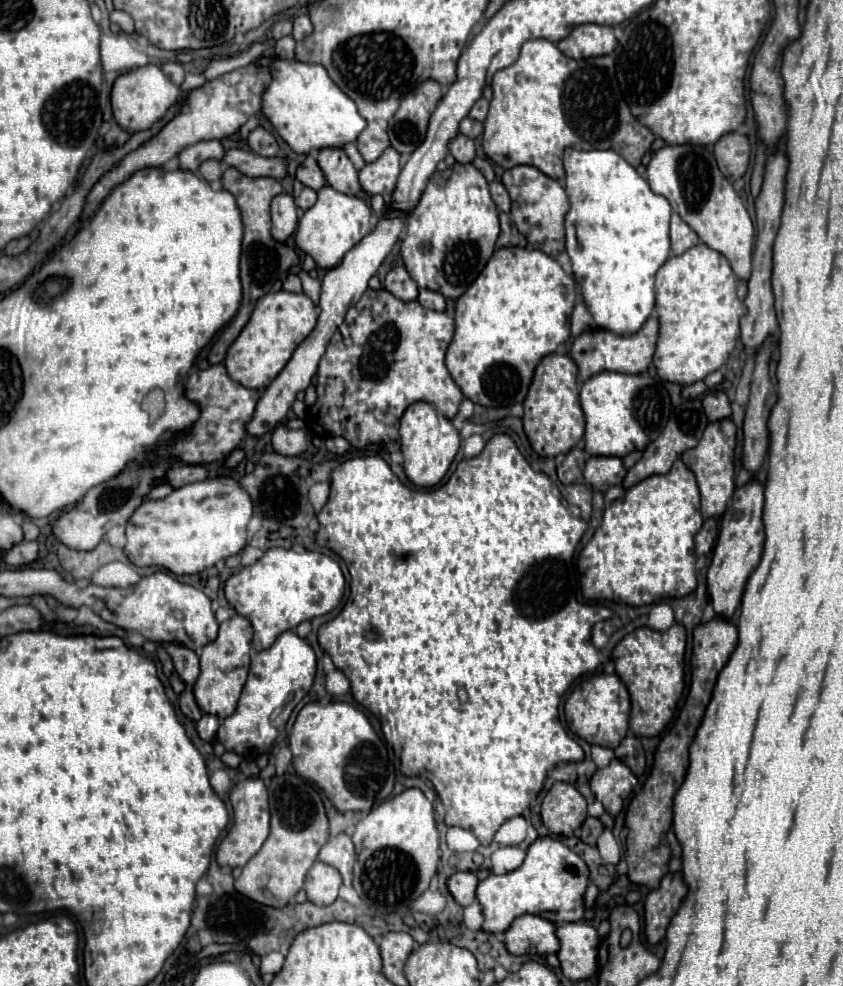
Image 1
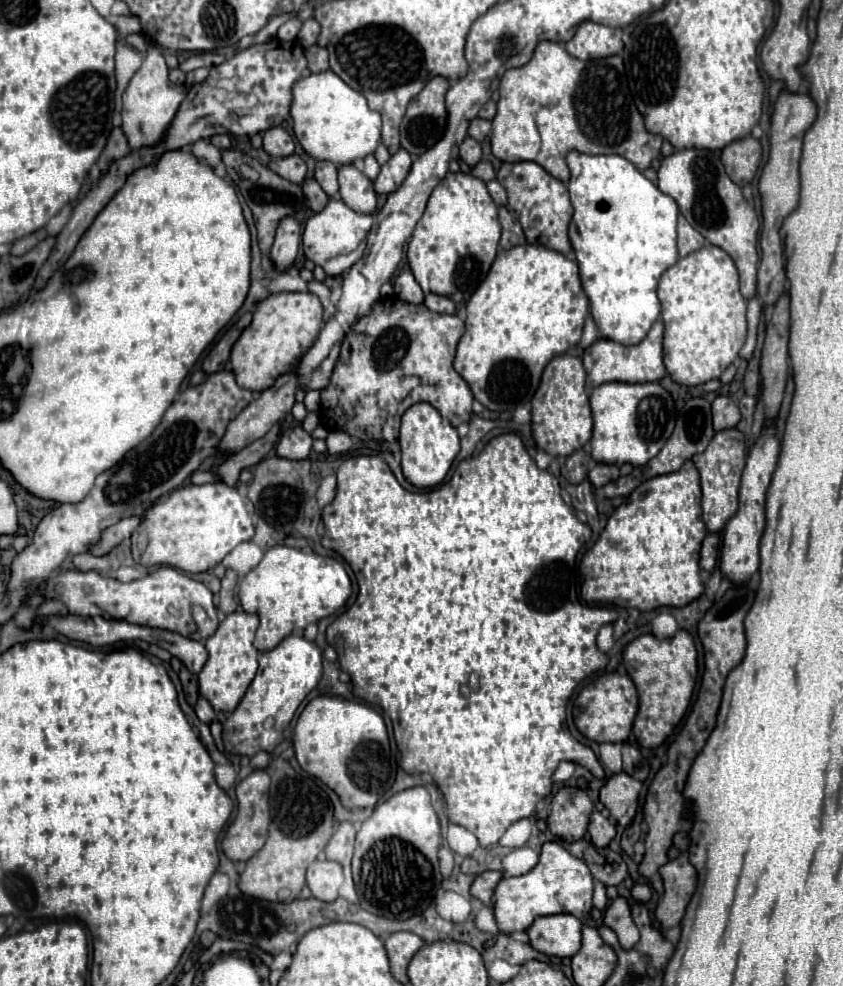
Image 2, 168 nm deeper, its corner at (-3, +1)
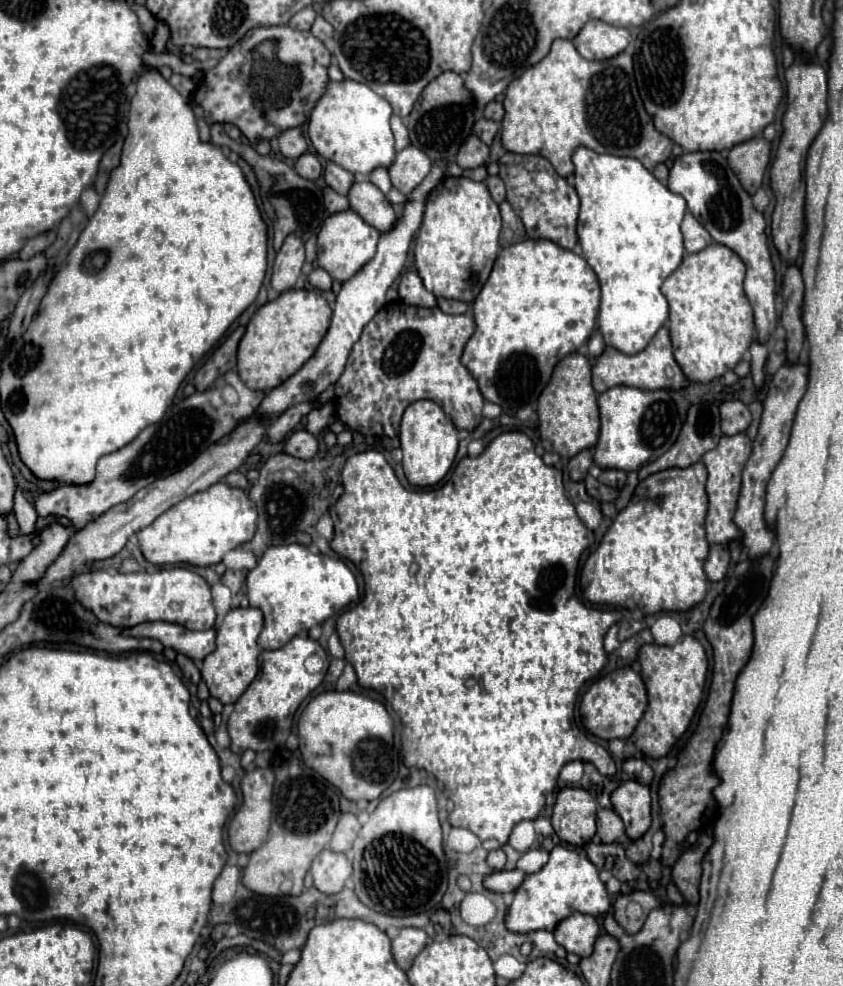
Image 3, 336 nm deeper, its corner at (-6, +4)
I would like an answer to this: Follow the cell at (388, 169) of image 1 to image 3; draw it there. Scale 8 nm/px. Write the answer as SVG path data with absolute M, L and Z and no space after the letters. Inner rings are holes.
M407 146L405 150L397 152L397 158L389 168L393 186L405 196L411 194L429 172L431 172L429 156L425 156L425 152L421 152L415 146Z

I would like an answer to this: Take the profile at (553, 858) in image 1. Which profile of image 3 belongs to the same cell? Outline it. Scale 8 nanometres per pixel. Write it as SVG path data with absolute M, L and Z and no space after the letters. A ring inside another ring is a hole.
M555 846L549 854L549 862L537 874L529 874L523 880L521 888L517 888L505 924L511 932L521 932L521 934L535 930L553 932L561 920L565 920L575 912L601 916L609 908L611 908L611 896L605 890L605 884L599 880L595 864L575 850Z

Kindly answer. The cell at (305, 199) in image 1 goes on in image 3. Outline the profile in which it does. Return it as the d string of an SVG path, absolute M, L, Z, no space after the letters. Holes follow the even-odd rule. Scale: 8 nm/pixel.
M325 188L325 208L327 208L331 214L345 212L345 210L349 210L349 200L347 200L347 196L341 196L341 194L337 194L335 190Z

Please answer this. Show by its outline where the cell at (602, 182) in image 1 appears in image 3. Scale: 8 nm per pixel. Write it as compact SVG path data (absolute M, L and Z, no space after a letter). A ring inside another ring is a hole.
M581 146L573 152L573 164L575 190L581 200L579 244L601 284L599 330L607 346L623 354L637 354L669 314L661 284L685 256L681 236L685 198L673 194L635 158L597 154Z

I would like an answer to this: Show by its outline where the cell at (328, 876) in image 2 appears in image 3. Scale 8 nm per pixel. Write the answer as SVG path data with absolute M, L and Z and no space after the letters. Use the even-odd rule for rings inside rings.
M325 848L311 864L315 888L323 894L337 894L345 888L345 880L351 876L351 862L343 852Z

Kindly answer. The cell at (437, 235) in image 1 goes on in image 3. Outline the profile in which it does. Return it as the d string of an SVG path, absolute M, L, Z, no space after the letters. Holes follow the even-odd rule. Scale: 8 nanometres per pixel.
M443 178L427 196L423 222L415 242L415 266L429 292L437 298L473 302L487 282L499 252L501 216L485 182Z

